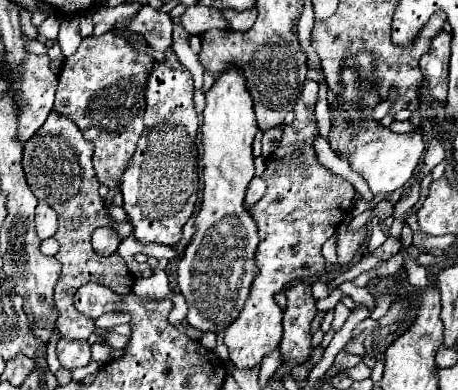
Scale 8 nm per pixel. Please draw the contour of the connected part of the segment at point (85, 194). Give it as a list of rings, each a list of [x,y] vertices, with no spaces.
[[[51,111],[47,121],[43,123],[43,127],[23,143],[23,169],[25,169],[25,175],[27,175],[27,183],[29,183],[31,191],[35,193],[35,197],[45,201],[59,215],[59,229],[55,233],[55,239],[59,241],[61,247],[59,247],[55,259],[61,261],[61,277],[59,277],[59,281],[55,285],[55,295],[53,295],[55,297],[55,307],[59,311],[57,329],[59,329],[61,337],[65,337],[65,339],[83,339],[83,341],[89,339],[89,335],[95,329],[95,323],[91,319],[79,315],[73,309],[75,291],[83,283],[87,283],[87,279],[97,279],[99,283],[111,287],[117,293],[129,293],[131,287],[133,287],[133,281],[135,281],[135,277],[129,273],[129,269],[127,269],[127,265],[125,265],[125,261],[121,259],[119,253],[103,257],[91,245],[91,235],[93,235],[93,231],[97,227],[114,228],[119,234],[126,237],[128,234],[133,233],[133,227],[130,222],[116,223],[113,219],[109,219],[107,213],[105,213],[105,203],[99,197],[99,181],[95,179],[95,169],[93,169],[93,149],[95,149],[93,143],[83,137],[83,133],[75,127],[75,123],[71,123],[71,119],[63,119],[61,115],[55,115],[55,111]]]

